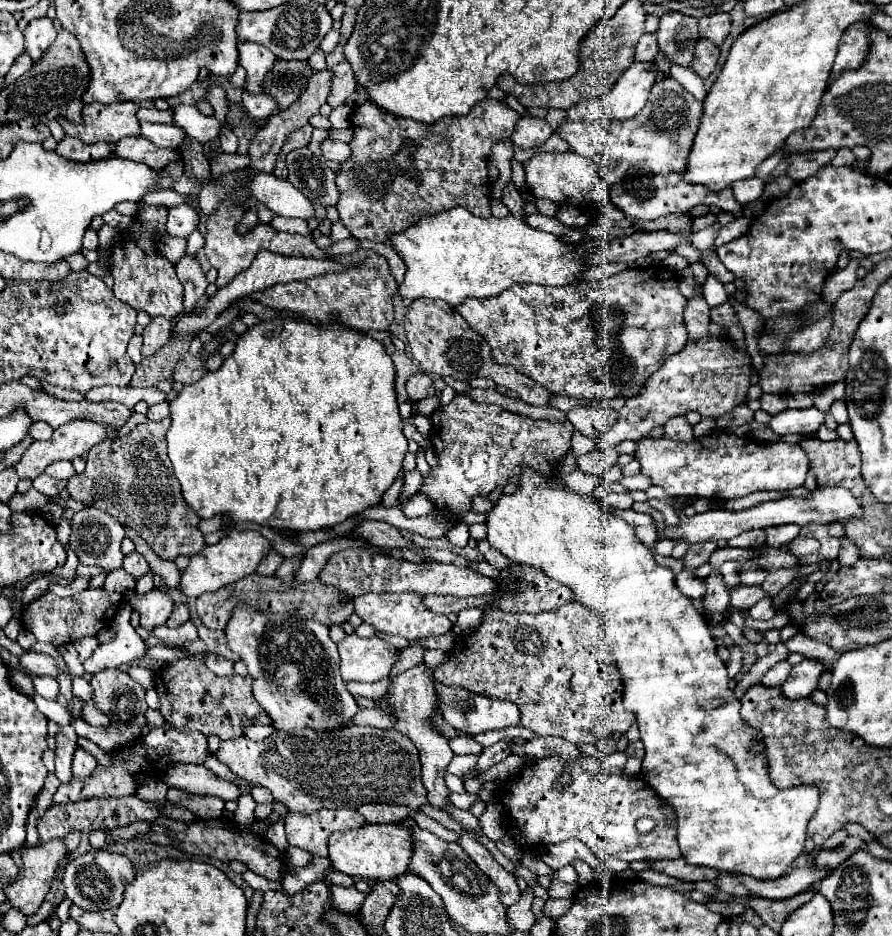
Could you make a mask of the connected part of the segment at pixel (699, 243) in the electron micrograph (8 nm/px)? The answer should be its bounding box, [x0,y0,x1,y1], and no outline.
[691,223,721,251]

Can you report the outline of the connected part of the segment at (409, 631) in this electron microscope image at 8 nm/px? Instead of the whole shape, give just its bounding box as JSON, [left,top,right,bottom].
[353,593,453,641]

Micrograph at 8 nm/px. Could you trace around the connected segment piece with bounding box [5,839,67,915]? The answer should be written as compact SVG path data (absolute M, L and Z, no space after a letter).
M51 839L47 843L21 849L23 875L5 889L9 903L25 915L35 913L51 889L57 863L65 855L67 851L63 839Z

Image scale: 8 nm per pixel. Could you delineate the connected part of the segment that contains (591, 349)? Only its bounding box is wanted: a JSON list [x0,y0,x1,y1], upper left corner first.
[457,265,689,399]

